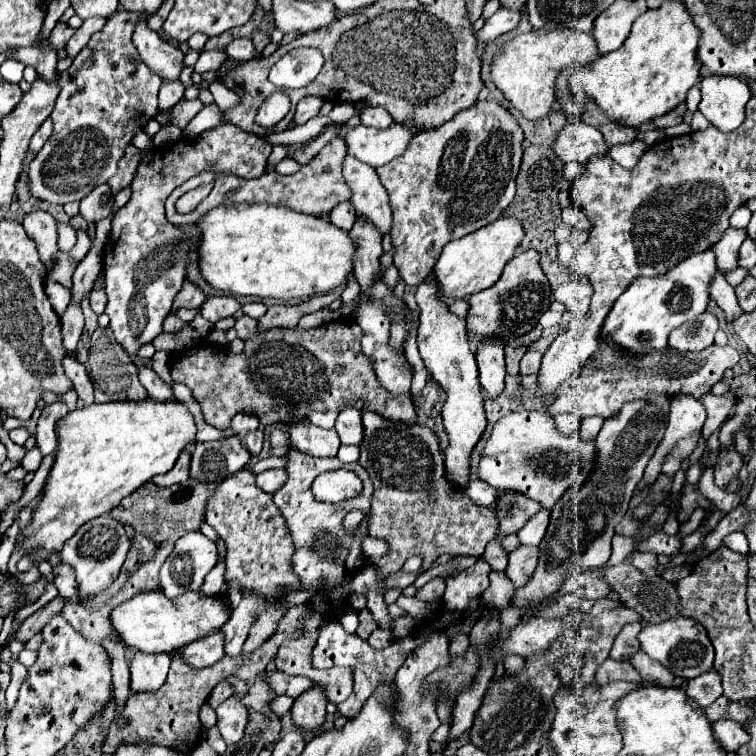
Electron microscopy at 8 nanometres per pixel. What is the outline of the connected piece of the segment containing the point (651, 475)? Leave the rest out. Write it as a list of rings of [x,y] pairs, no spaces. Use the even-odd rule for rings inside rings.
[[[676,395],[674,397],[666,435],[650,459],[643,478],[636,487],[637,490],[642,490],[646,485],[653,484],[657,480],[665,456],[682,437],[688,437],[694,429],[702,427],[704,421],[706,421],[706,411],[700,401],[696,401],[692,395]]]

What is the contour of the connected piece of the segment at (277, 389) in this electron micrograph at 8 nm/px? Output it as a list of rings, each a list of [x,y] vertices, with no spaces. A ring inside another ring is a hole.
[[[238,317],[236,319],[236,333],[238,337],[250,337],[246,341],[242,355],[230,355],[222,347],[214,345],[198,345],[180,355],[178,361],[172,363],[172,379],[176,383],[184,383],[196,397],[196,401],[202,405],[206,423],[226,429],[236,413],[250,413],[260,419],[262,425],[272,425],[276,421],[294,419],[300,421],[310,411],[340,411],[346,407],[348,401],[364,399],[368,411],[376,411],[392,421],[404,421],[414,423],[416,411],[410,395],[388,395],[376,383],[376,373],[372,371],[372,363],[364,359],[364,353],[360,351],[360,337],[362,331],[356,321],[330,321],[320,327],[308,329],[308,331],[296,331],[296,329],[270,329],[266,333],[258,333],[256,319],[252,317]]]

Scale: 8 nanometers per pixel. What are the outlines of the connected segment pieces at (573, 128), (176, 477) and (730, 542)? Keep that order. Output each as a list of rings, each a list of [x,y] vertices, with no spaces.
[[[568,123],[558,133],[552,151],[564,163],[588,163],[592,157],[606,155],[608,145],[604,143],[604,137],[596,127],[584,123]]]
[[[182,451],[176,465],[172,467],[172,471],[168,471],[164,475],[156,475],[152,481],[158,487],[170,487],[174,483],[182,483],[184,479],[188,479],[188,473],[190,473],[190,453]]]
[[[730,533],[730,535],[726,535],[724,537],[724,545],[728,547],[728,549],[732,549],[732,551],[736,551],[736,553],[742,553],[742,555],[746,555],[748,553],[748,539],[746,539],[746,535],[744,533]]]

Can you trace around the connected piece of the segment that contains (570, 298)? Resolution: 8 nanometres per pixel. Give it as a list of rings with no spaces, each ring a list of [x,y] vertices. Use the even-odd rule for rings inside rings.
[[[570,279],[568,283],[560,285],[554,291],[554,299],[564,303],[576,319],[582,319],[588,311],[590,305],[590,297],[592,297],[592,287],[590,285],[582,285],[578,279]]]

